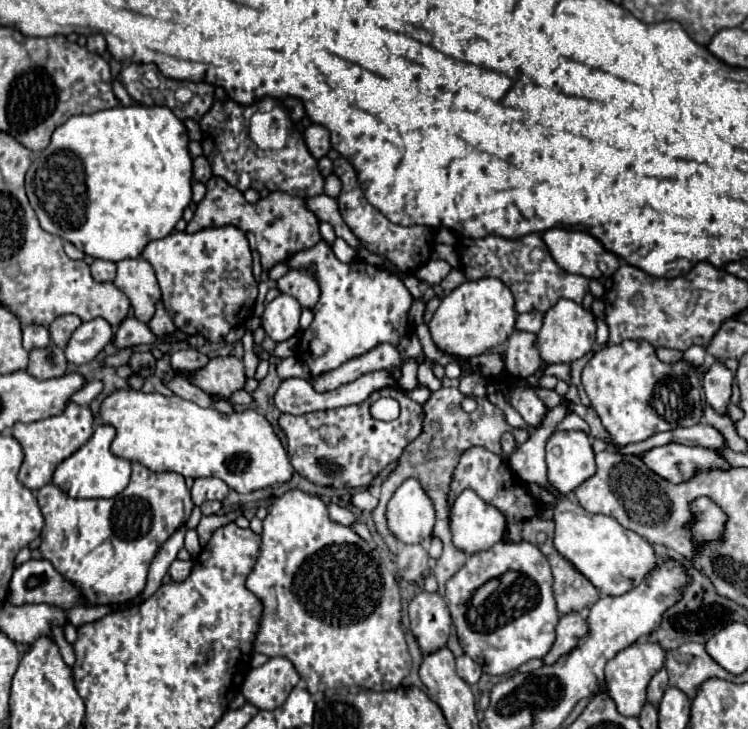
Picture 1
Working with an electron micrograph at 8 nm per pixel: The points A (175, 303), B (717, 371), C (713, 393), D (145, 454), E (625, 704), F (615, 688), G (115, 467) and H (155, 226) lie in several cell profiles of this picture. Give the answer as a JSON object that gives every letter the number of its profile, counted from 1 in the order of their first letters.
{"A":1,"B":2,"C":2,"D":3,"E":4,"F":4,"G":5,"H":6}

